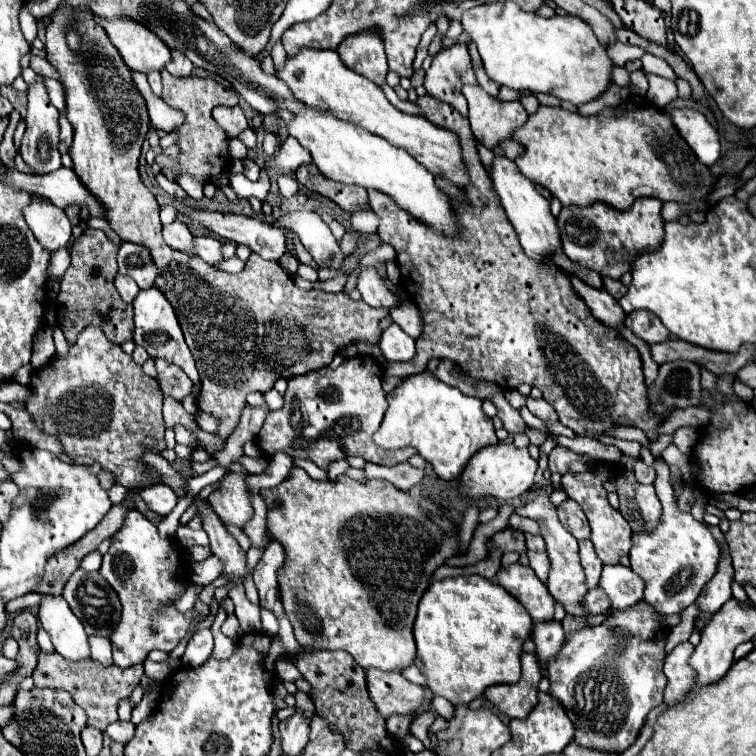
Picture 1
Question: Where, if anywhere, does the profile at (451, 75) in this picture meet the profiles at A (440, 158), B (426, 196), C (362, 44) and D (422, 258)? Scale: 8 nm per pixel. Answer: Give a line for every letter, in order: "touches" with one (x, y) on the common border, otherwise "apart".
A: apart
B: apart
C: apart
D: touches (447, 103)

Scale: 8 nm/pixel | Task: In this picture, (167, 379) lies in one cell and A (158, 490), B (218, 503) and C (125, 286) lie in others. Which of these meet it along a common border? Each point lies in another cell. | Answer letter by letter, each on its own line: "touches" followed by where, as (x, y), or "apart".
A: apart
B: apart
C: apart

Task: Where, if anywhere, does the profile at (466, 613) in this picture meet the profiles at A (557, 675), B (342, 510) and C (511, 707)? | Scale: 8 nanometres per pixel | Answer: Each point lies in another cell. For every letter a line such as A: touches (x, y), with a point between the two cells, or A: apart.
A: apart
B: touches (414, 622)
C: touches (509, 683)

